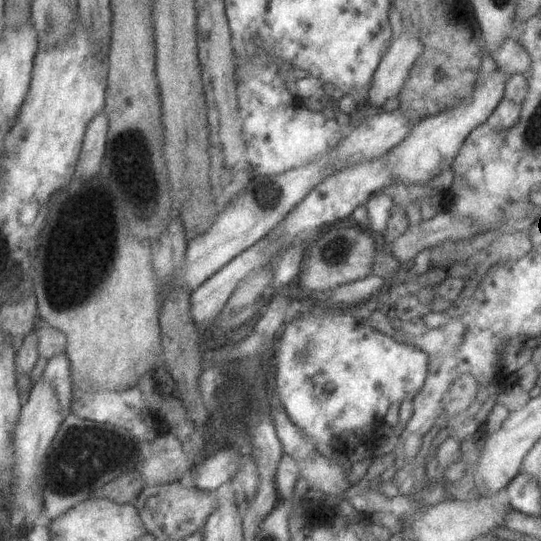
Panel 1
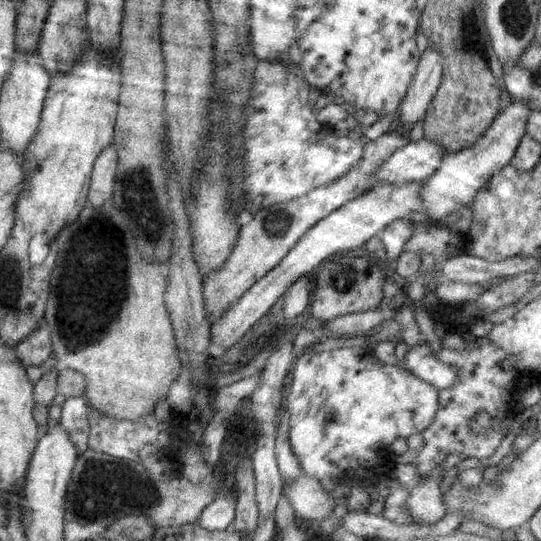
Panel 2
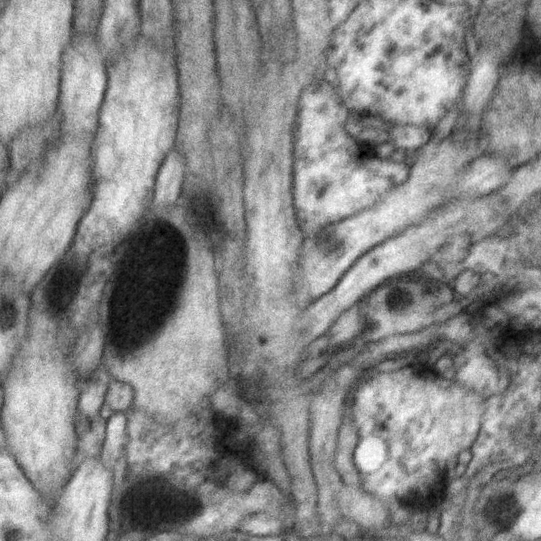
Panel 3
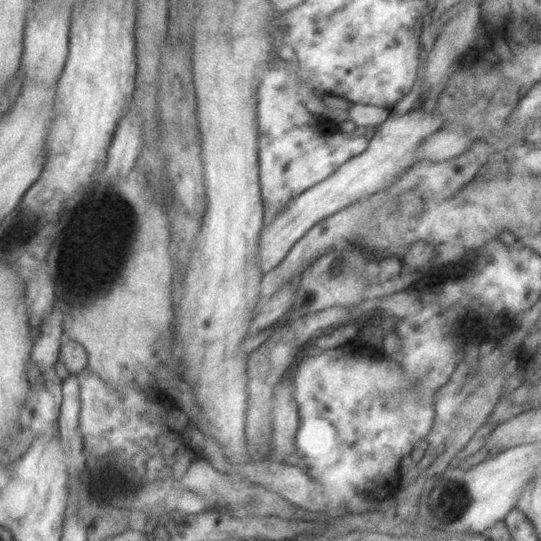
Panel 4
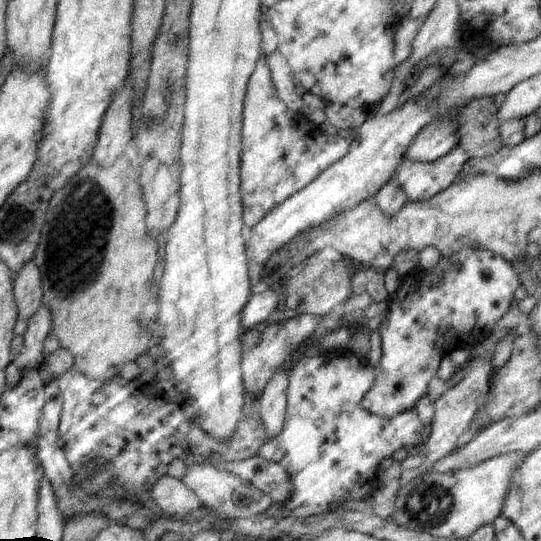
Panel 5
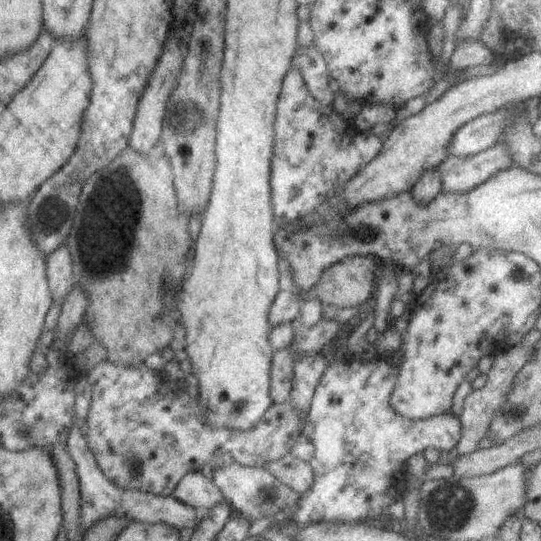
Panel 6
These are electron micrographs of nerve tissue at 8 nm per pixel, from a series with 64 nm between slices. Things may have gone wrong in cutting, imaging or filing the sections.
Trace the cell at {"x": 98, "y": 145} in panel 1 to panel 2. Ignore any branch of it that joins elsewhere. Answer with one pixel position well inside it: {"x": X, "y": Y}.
{"x": 101, "y": 190}

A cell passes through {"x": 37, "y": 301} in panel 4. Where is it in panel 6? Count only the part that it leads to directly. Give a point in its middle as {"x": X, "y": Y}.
{"x": 60, "y": 277}

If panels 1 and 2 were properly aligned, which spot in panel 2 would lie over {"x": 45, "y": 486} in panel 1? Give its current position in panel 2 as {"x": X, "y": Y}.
{"x": 64, "y": 514}

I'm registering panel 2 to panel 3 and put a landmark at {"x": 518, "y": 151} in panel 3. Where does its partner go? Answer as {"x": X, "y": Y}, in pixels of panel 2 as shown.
{"x": 459, "y": 135}

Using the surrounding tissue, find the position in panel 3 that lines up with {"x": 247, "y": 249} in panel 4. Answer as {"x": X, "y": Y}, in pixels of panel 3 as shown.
{"x": 291, "y": 271}

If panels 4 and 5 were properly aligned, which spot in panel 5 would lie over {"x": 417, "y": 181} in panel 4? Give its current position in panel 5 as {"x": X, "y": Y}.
{"x": 396, "y": 190}

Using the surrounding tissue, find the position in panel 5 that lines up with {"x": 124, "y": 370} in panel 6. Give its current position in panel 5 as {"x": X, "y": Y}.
{"x": 94, "y": 375}

